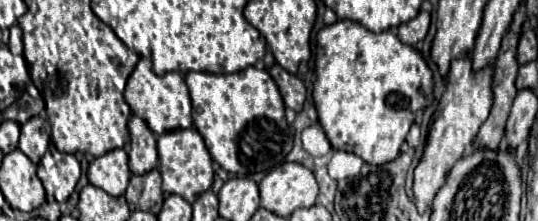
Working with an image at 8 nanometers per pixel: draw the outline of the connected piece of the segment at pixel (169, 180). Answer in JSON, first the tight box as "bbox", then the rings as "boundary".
{"bbox":[157,127,213,203],"boundary":[[[191,127],[191,129],[177,129],[175,133],[163,133],[157,139],[157,151],[159,151],[159,171],[163,177],[165,193],[181,195],[187,203],[193,203],[201,193],[205,193],[211,187],[213,161],[197,129]]]}

